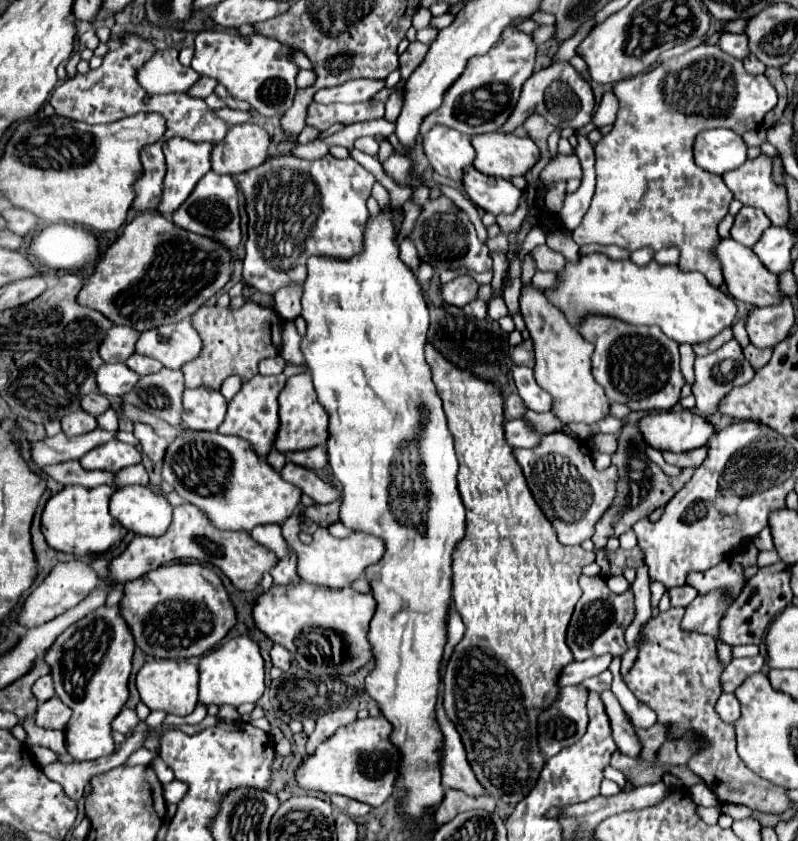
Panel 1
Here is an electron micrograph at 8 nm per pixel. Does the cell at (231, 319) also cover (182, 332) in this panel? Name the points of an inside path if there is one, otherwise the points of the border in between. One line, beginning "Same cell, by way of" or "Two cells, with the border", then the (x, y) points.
Two cells, with the border (181, 370), (188, 362), (195, 360), (202, 353), (203, 350), (202, 339), (200, 338), (198, 331), (192, 326), (191, 319)

